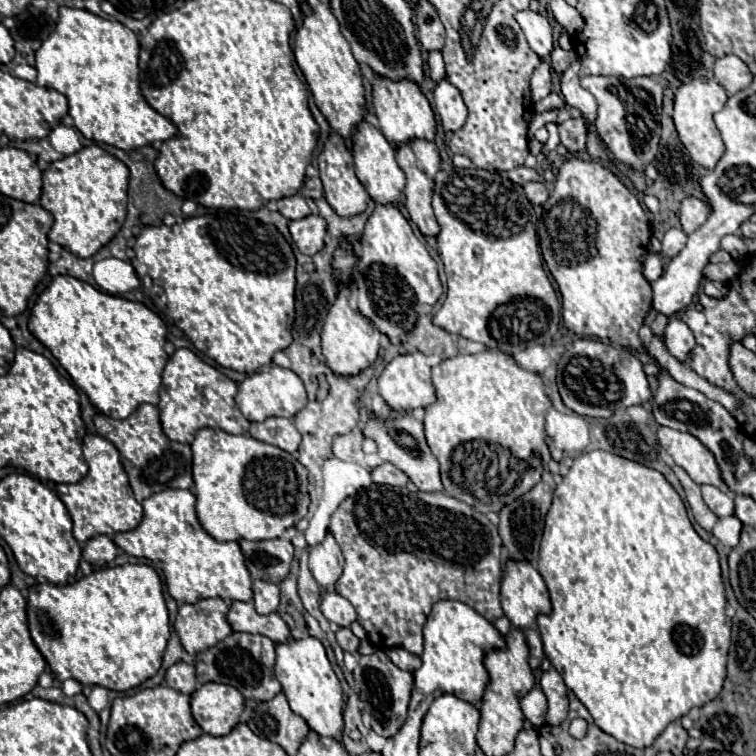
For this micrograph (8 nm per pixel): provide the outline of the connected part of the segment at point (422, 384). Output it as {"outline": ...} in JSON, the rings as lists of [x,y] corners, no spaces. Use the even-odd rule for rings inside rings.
{"outline":[[[414,351],[394,357],[378,377],[378,393],[400,413],[430,405],[436,397],[426,355]]]}

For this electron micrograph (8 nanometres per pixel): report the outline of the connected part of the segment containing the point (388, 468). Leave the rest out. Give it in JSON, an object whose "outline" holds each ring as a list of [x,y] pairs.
{"outline":[[[382,463],[376,469],[372,469],[372,481],[392,487],[404,487],[408,483],[408,477],[402,471],[398,471],[392,463]]]}

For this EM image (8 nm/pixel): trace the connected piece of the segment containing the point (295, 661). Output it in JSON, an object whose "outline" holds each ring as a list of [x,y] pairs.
{"outline":[[[314,637],[290,639],[286,643],[278,643],[274,673],[276,673],[276,679],[282,683],[282,691],[288,697],[292,711],[304,717],[310,729],[314,729],[318,735],[340,739],[342,725],[344,725],[342,689],[330,667],[330,661],[326,657],[322,643]]]}

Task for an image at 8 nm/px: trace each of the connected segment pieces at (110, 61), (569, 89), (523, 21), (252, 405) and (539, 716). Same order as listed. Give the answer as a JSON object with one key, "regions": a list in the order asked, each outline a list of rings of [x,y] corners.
{"regions":[[[[60,7],[60,19],[58,19],[54,31],[48,35],[46,41],[42,41],[40,49],[36,51],[36,65],[34,65],[36,71],[38,71],[36,83],[38,83],[38,85],[44,85],[44,87],[50,87],[50,89],[56,89],[58,93],[66,95],[68,105],[70,105],[70,117],[74,119],[74,127],[76,127],[86,139],[92,139],[92,141],[96,141],[96,143],[108,143],[108,145],[114,145],[114,147],[126,149],[126,151],[128,151],[128,149],[136,149],[136,147],[144,147],[144,145],[152,145],[154,141],[166,141],[166,139],[170,139],[170,137],[176,135],[176,127],[174,127],[174,123],[172,123],[170,119],[166,119],[164,115],[160,115],[158,111],[154,111],[154,109],[146,103],[146,99],[144,99],[144,95],[142,95],[142,91],[140,91],[140,83],[138,83],[138,49],[140,49],[140,45],[138,45],[136,35],[134,35],[128,27],[124,27],[122,23],[112,21],[112,19],[104,19],[104,17],[94,15],[94,13],[86,11],[86,9]]],[[[578,59],[568,67],[568,71],[562,73],[560,91],[562,91],[564,101],[570,107],[578,109],[588,123],[594,123],[596,113],[598,113],[598,103],[596,103],[594,95],[590,95],[586,89],[580,87],[580,79],[578,79]]],[[[526,9],[526,11],[518,11],[516,15],[516,21],[518,25],[522,27],[526,39],[528,39],[528,45],[544,59],[550,55],[552,51],[552,27],[548,23],[548,19],[532,9]]],[[[278,365],[266,367],[266,371],[258,371],[248,375],[236,393],[236,405],[248,421],[264,421],[268,417],[292,417],[306,405],[306,389],[302,379],[290,369],[282,369]]],[[[538,687],[530,689],[530,691],[522,697],[520,705],[522,705],[524,719],[526,719],[530,725],[534,725],[534,727],[544,725],[544,715],[546,715],[546,707],[548,707],[548,705],[546,705],[546,695],[542,693],[542,689],[538,689]]]]}

